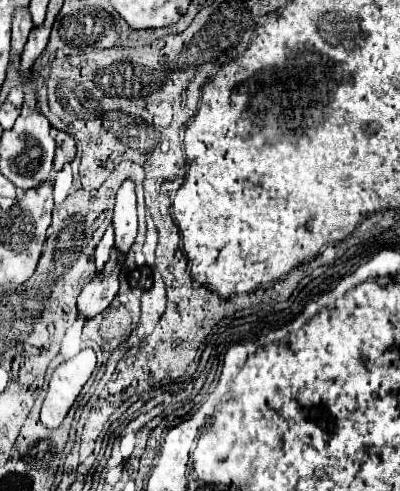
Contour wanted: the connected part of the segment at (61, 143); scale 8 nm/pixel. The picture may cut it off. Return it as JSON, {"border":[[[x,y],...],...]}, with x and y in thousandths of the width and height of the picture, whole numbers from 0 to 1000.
{"border":[[[165,269],[140,273],[140,318],[135,318],[135,346],[155,346],[160,334],[180,330],[190,314],[190,293]]]}

